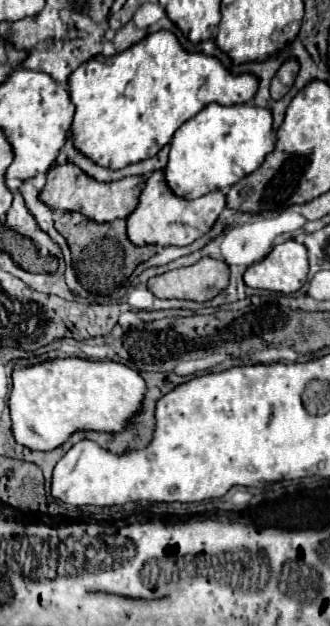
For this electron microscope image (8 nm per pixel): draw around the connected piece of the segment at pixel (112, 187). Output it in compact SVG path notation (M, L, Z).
M63 163L47 173L47 185L41 191L41 199L55 211L79 211L93 221L105 223L129 217L137 209L143 187L145 187L145 177L141 175L125 177L113 183L101 183L85 175L85 171L81 171L79 167L73 167L73 163Z

